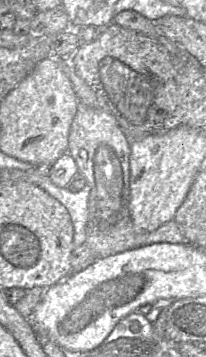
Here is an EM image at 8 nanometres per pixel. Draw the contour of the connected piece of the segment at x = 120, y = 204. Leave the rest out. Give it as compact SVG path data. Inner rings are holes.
M78 103L72 121L67 153L71 155L90 187L89 215L85 244L97 259L155 243L180 244L184 236L171 220L154 231L137 231L129 212L131 141L119 127L115 117L103 109Z

